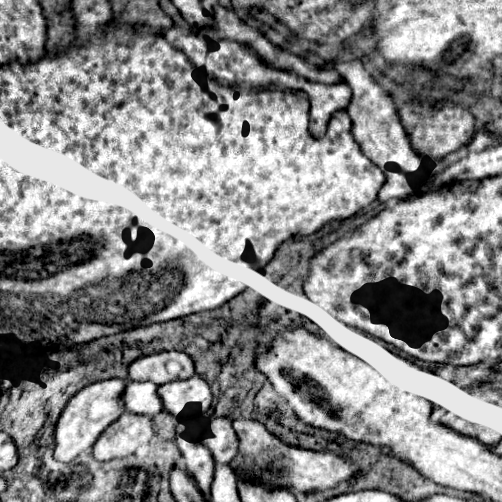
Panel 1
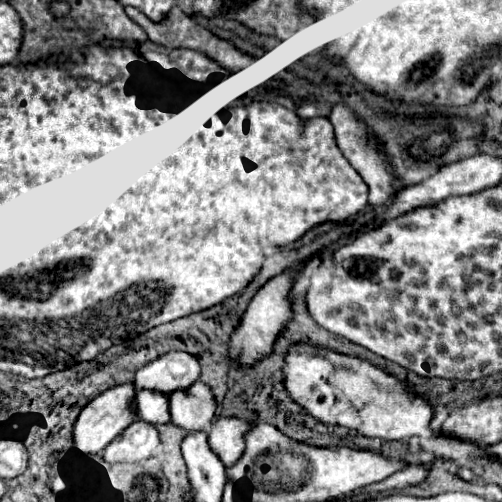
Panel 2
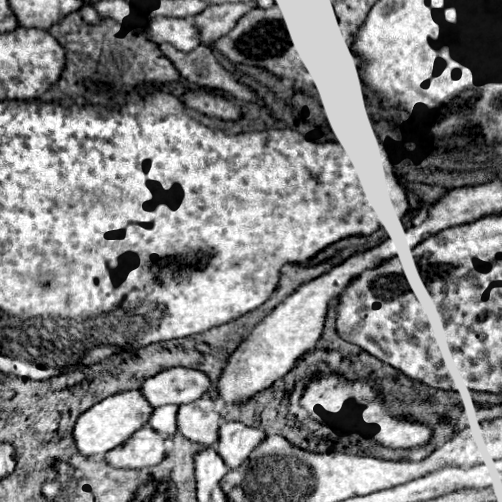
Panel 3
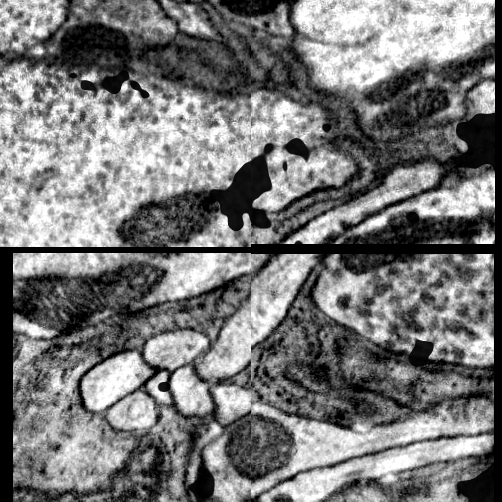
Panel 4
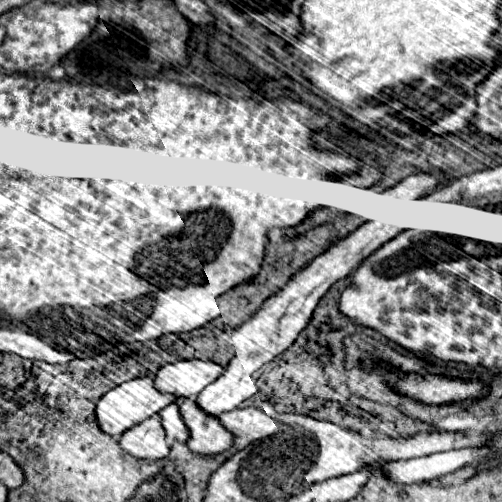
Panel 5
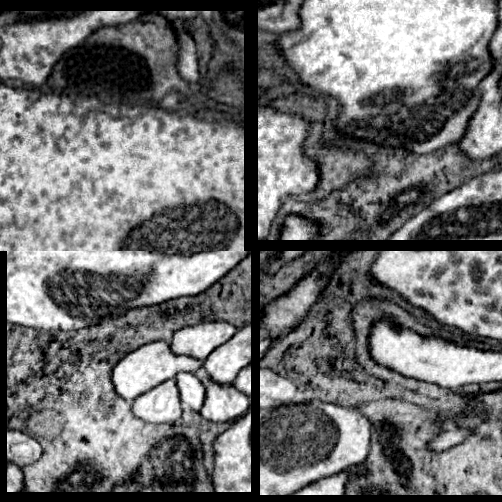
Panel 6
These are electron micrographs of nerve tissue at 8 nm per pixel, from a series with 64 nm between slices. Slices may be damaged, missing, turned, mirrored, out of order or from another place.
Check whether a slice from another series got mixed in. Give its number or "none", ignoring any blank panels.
none

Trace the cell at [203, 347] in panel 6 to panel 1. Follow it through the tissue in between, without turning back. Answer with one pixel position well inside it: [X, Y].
[161, 367]

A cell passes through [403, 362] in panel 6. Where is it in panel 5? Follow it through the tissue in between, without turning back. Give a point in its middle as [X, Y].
[433, 391]

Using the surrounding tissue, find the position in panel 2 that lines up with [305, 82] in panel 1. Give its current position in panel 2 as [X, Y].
[287, 90]

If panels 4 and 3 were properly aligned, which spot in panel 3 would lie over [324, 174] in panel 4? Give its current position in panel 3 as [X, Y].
[348, 215]

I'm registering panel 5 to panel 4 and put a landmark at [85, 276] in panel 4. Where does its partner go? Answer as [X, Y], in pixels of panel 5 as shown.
[95, 304]

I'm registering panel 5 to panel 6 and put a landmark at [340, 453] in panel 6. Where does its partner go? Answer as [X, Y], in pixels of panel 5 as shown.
[318, 468]

